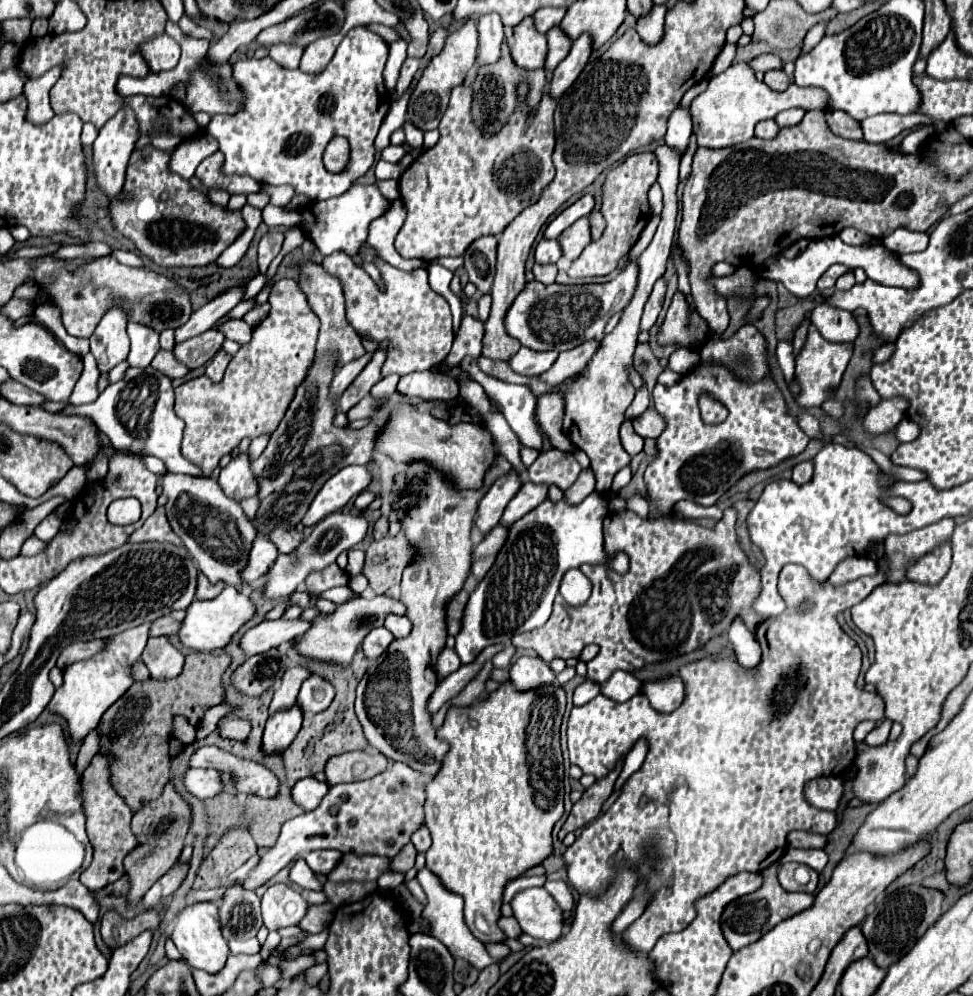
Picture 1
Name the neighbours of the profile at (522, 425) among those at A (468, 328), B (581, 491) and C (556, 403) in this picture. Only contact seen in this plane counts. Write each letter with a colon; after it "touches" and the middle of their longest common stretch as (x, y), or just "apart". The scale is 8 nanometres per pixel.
A: touches (466, 356)
B: apart
C: touches (536, 417)

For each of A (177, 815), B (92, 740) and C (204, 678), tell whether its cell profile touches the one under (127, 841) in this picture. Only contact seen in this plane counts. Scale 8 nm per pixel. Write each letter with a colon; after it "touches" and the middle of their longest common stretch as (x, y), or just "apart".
A: touches (132, 848)
B: touches (88, 764)
C: touches (112, 785)

